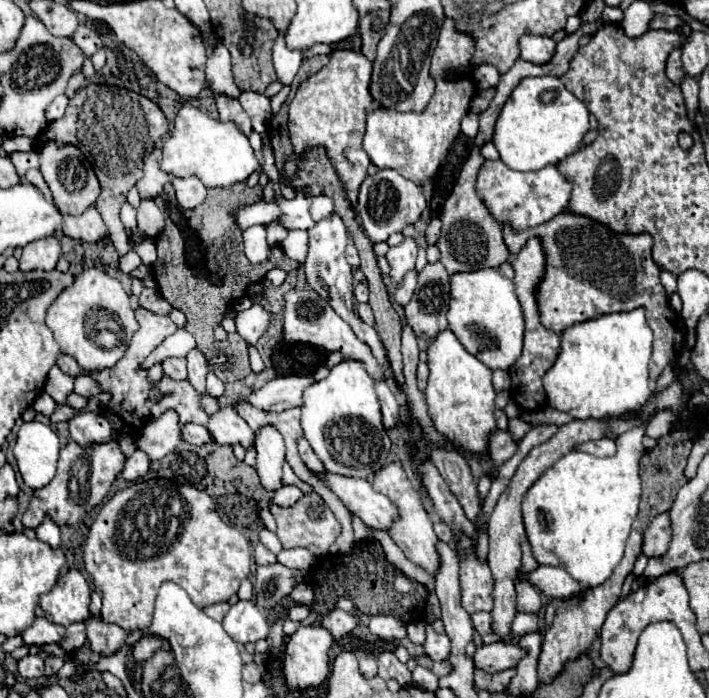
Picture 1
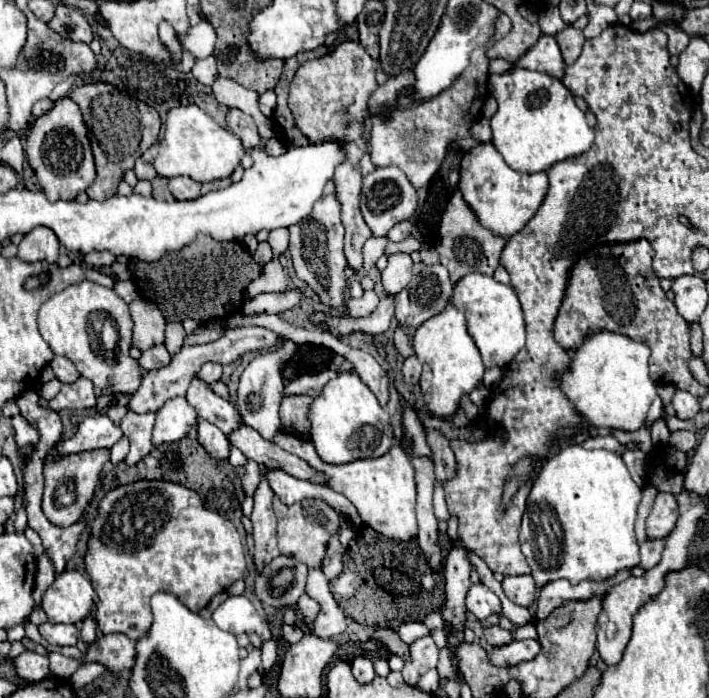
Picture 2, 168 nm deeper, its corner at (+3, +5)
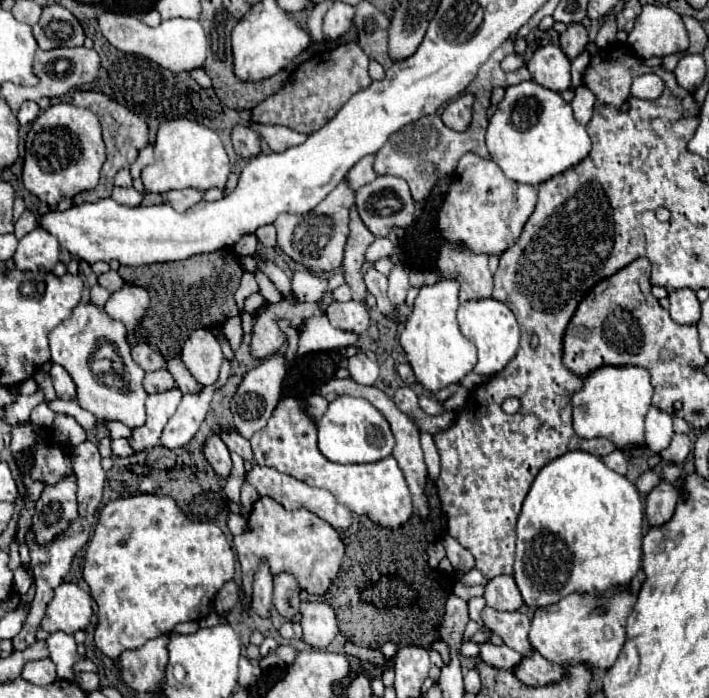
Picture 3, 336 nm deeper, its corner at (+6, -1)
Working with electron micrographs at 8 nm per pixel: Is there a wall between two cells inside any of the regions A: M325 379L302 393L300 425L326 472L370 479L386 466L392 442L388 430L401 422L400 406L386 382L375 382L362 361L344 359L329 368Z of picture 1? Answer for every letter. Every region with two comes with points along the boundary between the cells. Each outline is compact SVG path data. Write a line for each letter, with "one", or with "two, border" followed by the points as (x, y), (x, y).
A: two, border (376, 382), (374, 388), (379, 404), (381, 421), (387, 430)

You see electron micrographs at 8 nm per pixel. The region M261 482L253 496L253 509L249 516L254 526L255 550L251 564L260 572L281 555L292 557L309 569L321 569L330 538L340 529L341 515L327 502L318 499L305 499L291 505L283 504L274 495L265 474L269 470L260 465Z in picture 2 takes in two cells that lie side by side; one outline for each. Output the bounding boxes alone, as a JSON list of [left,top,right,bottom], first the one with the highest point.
[[249,465,281,572],[273,496,341,569]]

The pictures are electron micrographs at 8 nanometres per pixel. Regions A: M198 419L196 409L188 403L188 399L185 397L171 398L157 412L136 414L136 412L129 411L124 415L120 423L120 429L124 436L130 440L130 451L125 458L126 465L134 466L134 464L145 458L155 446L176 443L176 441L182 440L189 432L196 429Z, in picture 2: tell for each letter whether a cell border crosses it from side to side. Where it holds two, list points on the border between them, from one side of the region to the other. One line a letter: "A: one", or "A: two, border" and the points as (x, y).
A: two, border (157, 412), (151, 433), (151, 441), (155, 445)

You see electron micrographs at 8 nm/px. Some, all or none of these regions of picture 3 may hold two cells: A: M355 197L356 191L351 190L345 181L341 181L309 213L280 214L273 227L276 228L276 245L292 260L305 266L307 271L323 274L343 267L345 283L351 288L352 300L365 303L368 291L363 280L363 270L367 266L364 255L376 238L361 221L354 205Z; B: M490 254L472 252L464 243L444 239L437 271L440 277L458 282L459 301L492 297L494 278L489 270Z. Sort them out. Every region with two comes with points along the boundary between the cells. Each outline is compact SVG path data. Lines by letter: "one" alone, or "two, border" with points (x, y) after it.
A: two, border (353, 204), (348, 209), (348, 234), (343, 249), (342, 266)
B: one

